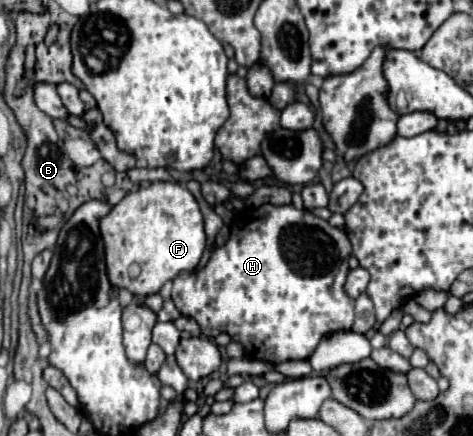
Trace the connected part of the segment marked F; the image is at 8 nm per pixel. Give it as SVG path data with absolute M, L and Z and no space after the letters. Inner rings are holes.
M152 182L148 186L138 188L136 192L128 192L116 206L112 206L108 216L100 220L100 232L106 248L106 268L110 282L116 288L128 288L134 296L142 298L156 294L164 286L164 282L174 280L180 272L192 272L206 248L204 218L200 206L192 192L178 182ZM132 262L138 262L142 268L136 278L130 278L128 274Z

